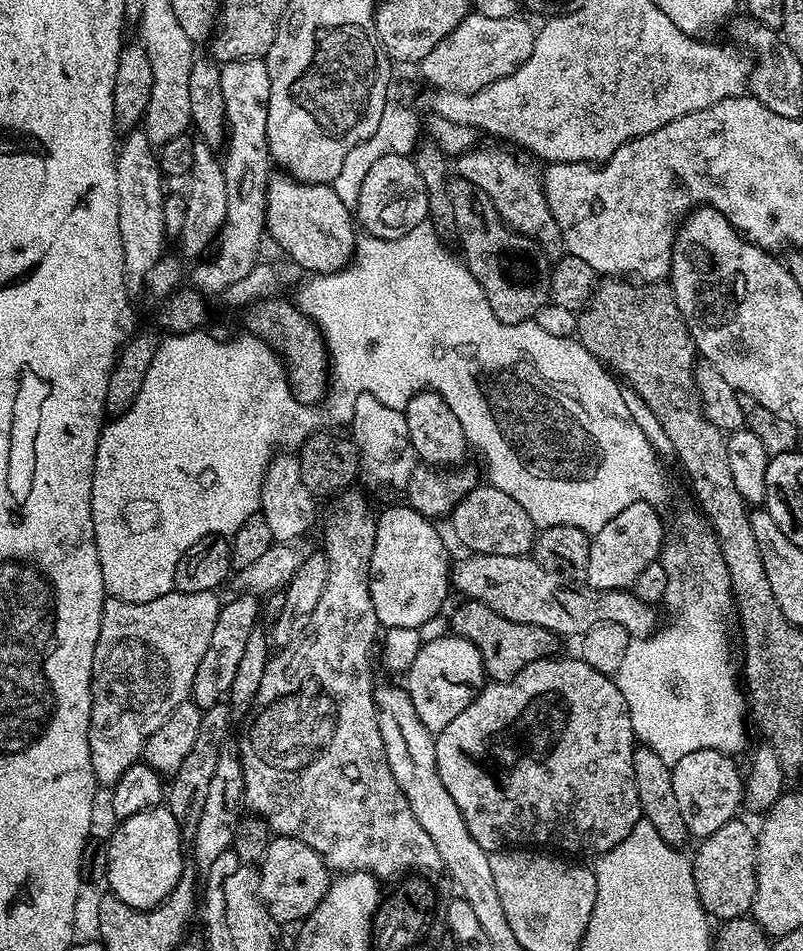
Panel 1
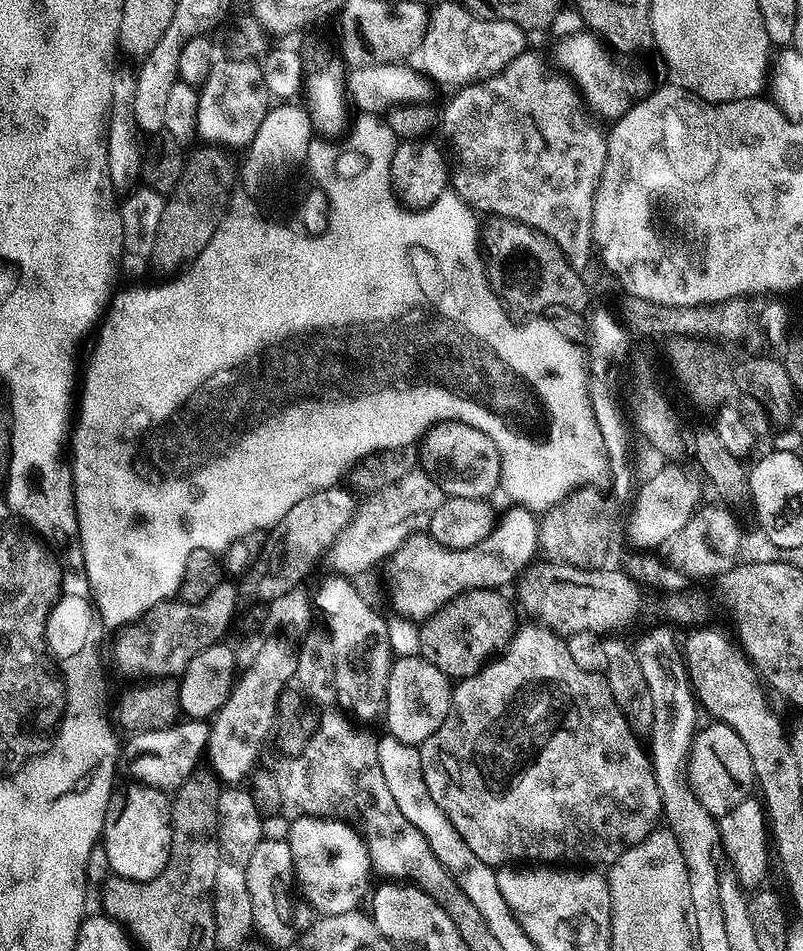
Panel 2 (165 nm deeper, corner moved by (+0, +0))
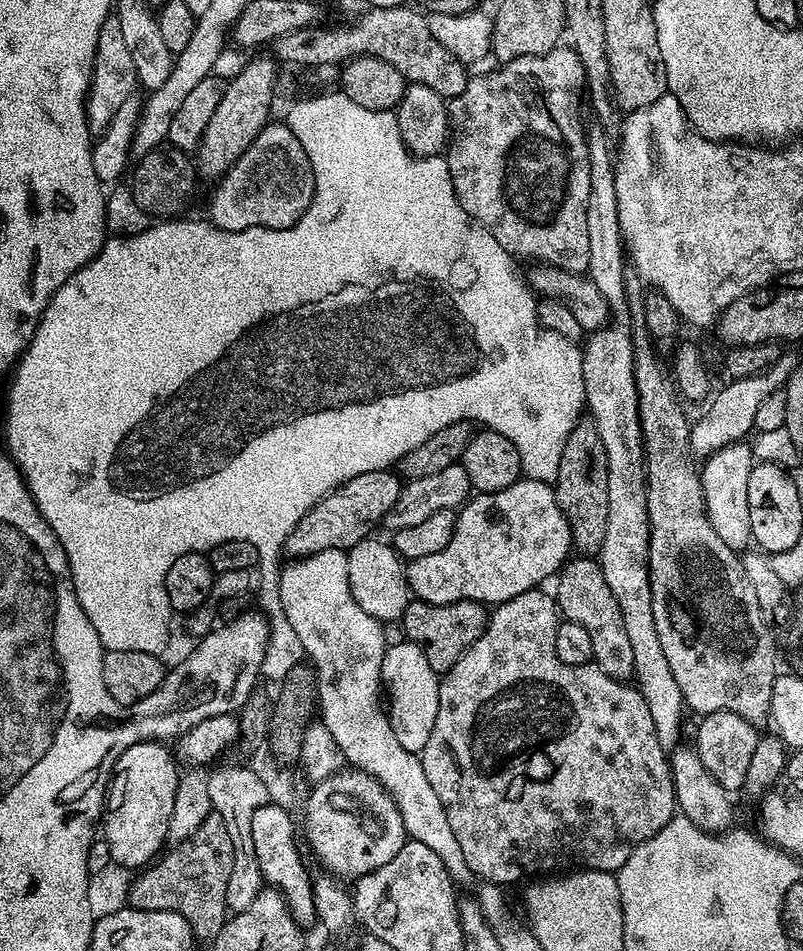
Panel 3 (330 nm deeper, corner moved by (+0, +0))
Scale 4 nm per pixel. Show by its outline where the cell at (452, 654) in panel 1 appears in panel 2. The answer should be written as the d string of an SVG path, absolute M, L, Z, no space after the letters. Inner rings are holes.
M416 654L397 657L392 663L391 674L388 675L384 707L389 735L407 744L423 744L445 721L452 704L452 689L451 679L423 657Z

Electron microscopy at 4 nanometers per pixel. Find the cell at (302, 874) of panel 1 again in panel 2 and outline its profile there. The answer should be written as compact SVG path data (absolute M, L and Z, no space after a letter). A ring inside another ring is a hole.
M300 816L287 825L286 839L290 846L292 865L296 871L294 880L298 885L298 892L308 899L310 907L320 916L333 916L357 911L360 903L365 903L369 895L368 876L372 872L372 863L368 857L368 848L364 844L364 837L350 824L343 821L333 821L317 816Z

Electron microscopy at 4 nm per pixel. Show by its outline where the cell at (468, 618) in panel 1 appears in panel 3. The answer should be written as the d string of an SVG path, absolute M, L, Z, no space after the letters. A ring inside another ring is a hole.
M412 598L402 619L403 634L416 643L426 654L426 659L437 674L449 672L458 658L484 632L488 625L489 609L477 600L459 600L453 604L427 604Z

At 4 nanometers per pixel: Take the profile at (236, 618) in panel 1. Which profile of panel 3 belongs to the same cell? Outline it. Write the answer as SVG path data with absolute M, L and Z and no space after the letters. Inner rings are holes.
M392 470L367 472L358 474L358 478L350 478L342 486L323 496L301 518L298 526L294 526L294 530L286 538L283 551L287 555L289 553L289 557L303 558L331 548L349 550L356 543L373 535L372 527L379 525L394 502L398 502L401 487L401 477Z

